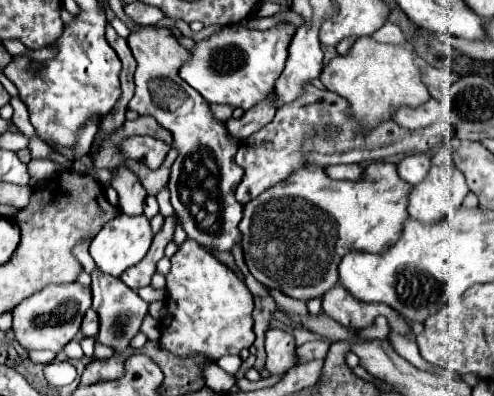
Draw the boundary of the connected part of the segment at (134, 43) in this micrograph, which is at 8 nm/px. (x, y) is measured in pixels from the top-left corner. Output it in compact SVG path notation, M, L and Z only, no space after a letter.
M142 27L128 35L126 41L138 63L134 73L136 91L128 109L138 111L140 115L152 115L172 133L176 149L180 151L172 165L168 183L172 207L182 219L182 227L190 239L206 249L232 253L240 239L238 223L242 219L242 205L234 199L236 185L242 179L242 169L234 163L238 143L228 139L224 123L212 117L204 97L178 77L178 69L190 59L190 55L188 49L178 45L168 29Z

